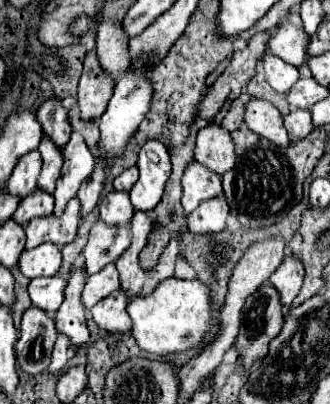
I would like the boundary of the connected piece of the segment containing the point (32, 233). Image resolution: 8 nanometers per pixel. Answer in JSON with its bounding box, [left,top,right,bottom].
[26,198,80,250]

